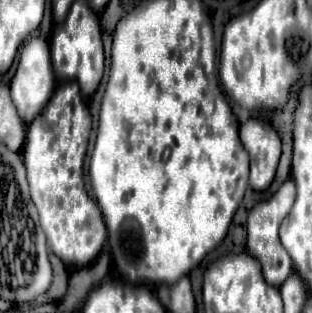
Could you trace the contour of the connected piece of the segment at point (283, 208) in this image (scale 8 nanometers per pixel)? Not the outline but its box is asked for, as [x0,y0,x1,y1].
[247,178,295,286]

